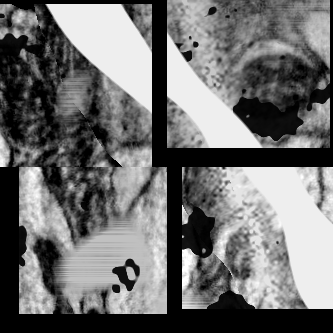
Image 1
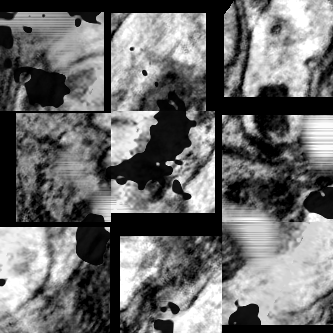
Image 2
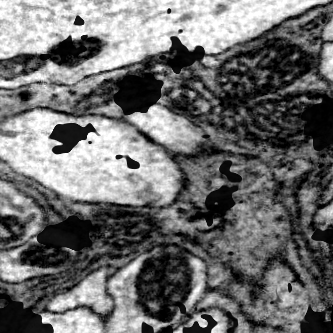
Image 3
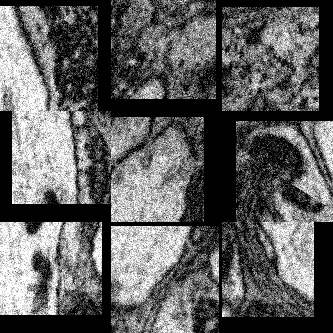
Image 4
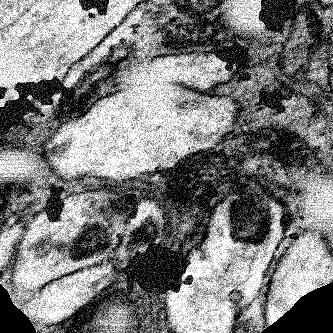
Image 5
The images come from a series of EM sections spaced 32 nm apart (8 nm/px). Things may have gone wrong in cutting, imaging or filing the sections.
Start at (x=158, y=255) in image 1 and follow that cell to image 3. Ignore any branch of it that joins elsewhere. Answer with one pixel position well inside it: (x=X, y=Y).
(x=89, y=159)

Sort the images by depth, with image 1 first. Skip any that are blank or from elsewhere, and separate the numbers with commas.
1, 3, 4, 5, 2

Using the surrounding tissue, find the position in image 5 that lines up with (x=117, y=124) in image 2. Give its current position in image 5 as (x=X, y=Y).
(x=203, y=87)

